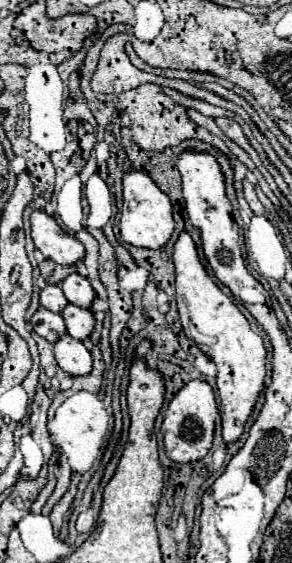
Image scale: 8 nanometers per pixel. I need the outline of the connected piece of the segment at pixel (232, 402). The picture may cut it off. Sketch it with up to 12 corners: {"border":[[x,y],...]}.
{"border":[[173,246],[183,332],[217,364],[223,438],[239,440],[267,350],[201,264]]}

